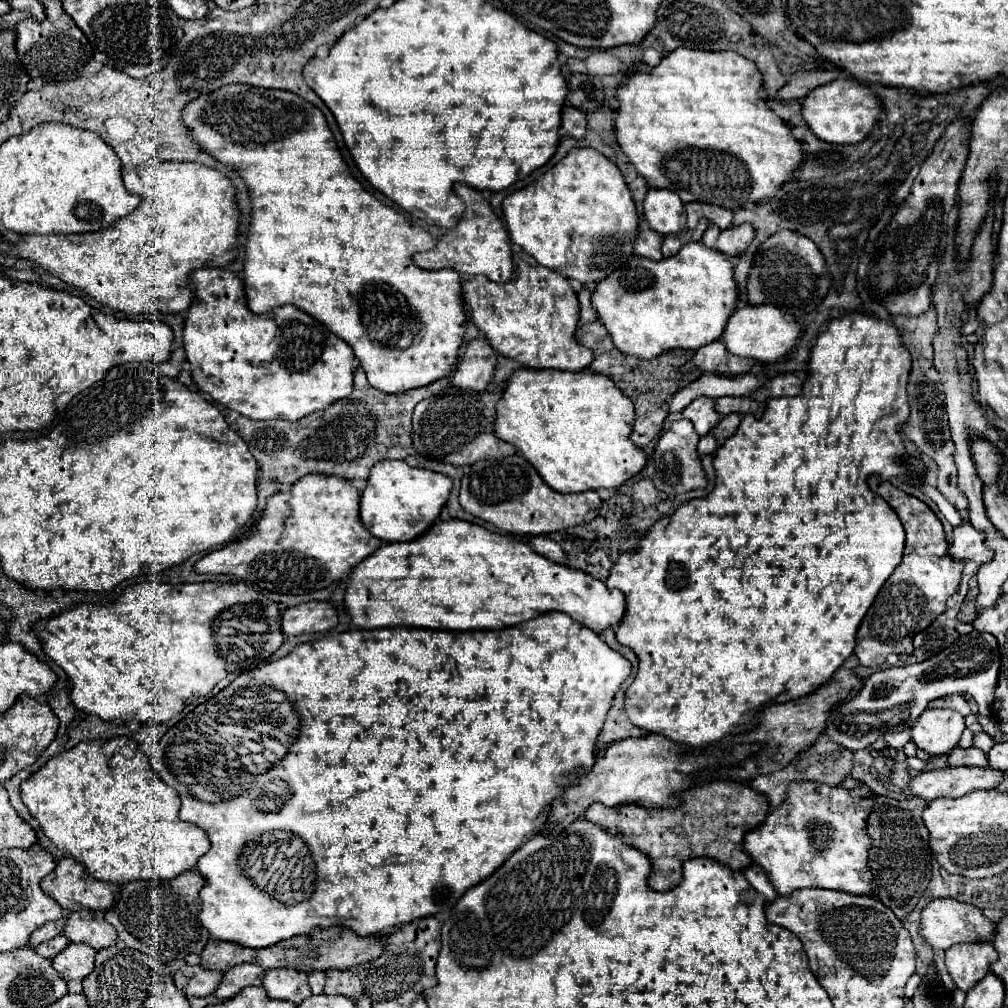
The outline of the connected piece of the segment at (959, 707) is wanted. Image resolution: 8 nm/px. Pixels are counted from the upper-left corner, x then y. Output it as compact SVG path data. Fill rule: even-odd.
M952 694L952 696L946 696L946 698L932 700L932 702L928 704L928 708L950 708L950 710L960 712L962 716L968 716L968 714L970 714L970 706L968 706L968 702L964 700L964 696L960 696L960 694Z

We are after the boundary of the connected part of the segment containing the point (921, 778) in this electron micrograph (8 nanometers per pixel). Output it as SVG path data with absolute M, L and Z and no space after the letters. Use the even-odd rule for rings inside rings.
M956 766L956 768L940 768L940 770L928 770L912 778L910 790L914 796L920 796L924 800L936 800L936 798L960 798L970 790L978 788L996 788L1004 780L1002 770L994 770L990 766L986 768L972 768L972 766Z

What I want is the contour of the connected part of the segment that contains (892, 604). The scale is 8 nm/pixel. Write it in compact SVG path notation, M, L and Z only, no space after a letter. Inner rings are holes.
M870 476L868 486L894 508L906 530L904 558L878 592L856 636L854 654L860 658L860 664L876 668L886 662L888 654L912 654L912 636L928 628L946 610L946 600L958 590L964 562L956 562L948 556L942 522L922 500L898 490L878 476Z

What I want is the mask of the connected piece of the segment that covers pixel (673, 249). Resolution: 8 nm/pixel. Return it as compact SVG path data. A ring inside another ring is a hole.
M666 236L664 238L664 244L662 244L662 254L664 256L674 256L676 252L678 252L678 248L682 248L682 244L684 244L684 240L680 238L680 236Z

